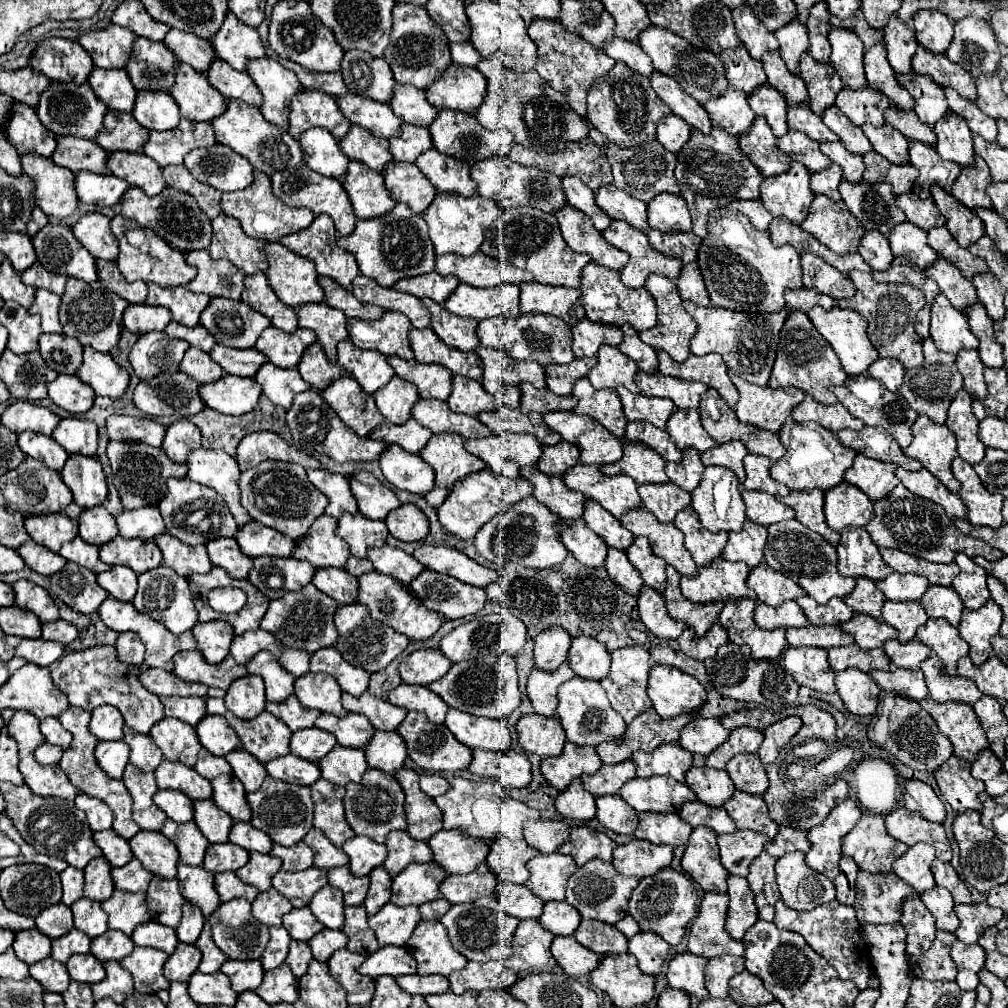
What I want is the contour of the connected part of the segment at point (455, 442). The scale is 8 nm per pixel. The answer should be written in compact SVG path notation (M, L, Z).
M434 434L422 448L420 456L434 468L436 486L432 492L424 494L432 508L438 508L450 494L456 480L466 474L482 470L486 464L464 450L464 440L458 434Z

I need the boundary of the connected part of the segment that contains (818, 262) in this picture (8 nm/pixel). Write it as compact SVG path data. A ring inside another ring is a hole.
M812 252L802 254L802 282L806 288L812 288L820 294L828 294L834 300L852 298L856 290L848 274L838 272Z

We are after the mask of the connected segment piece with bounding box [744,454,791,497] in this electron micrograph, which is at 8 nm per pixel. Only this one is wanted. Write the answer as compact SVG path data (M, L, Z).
M748 454L744 458L744 470L746 470L746 482L744 488L748 490L762 490L775 497L786 497L791 490L783 484L770 478L770 460L764 456Z

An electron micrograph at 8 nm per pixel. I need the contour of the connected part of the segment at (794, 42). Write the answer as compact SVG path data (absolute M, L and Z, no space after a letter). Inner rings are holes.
M798 20L786 24L784 28L776 30L776 38L780 42L780 56L786 62L788 70L798 74L800 56L808 52L808 30Z

